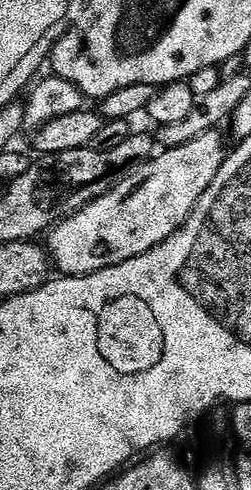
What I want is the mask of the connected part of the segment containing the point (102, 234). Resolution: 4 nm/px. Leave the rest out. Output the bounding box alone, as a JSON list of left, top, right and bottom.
[44,129,228,276]

